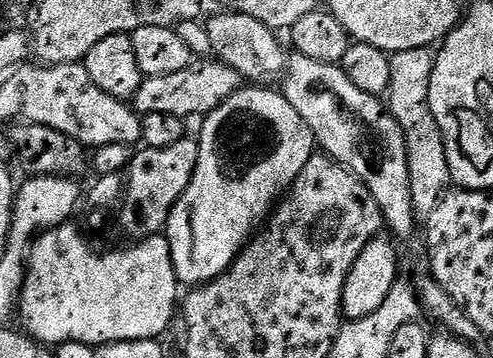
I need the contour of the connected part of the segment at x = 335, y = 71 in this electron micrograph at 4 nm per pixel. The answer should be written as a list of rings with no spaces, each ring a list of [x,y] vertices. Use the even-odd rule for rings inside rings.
[[[296,52],[287,58],[281,84],[283,96],[293,103],[297,115],[309,123],[318,148],[369,187],[381,207],[386,228],[392,229],[390,232],[396,238],[409,236],[417,220],[413,195],[409,191],[409,155],[405,135],[384,102],[373,95],[365,95],[339,65],[317,63],[317,59],[305,59],[305,55]]]

